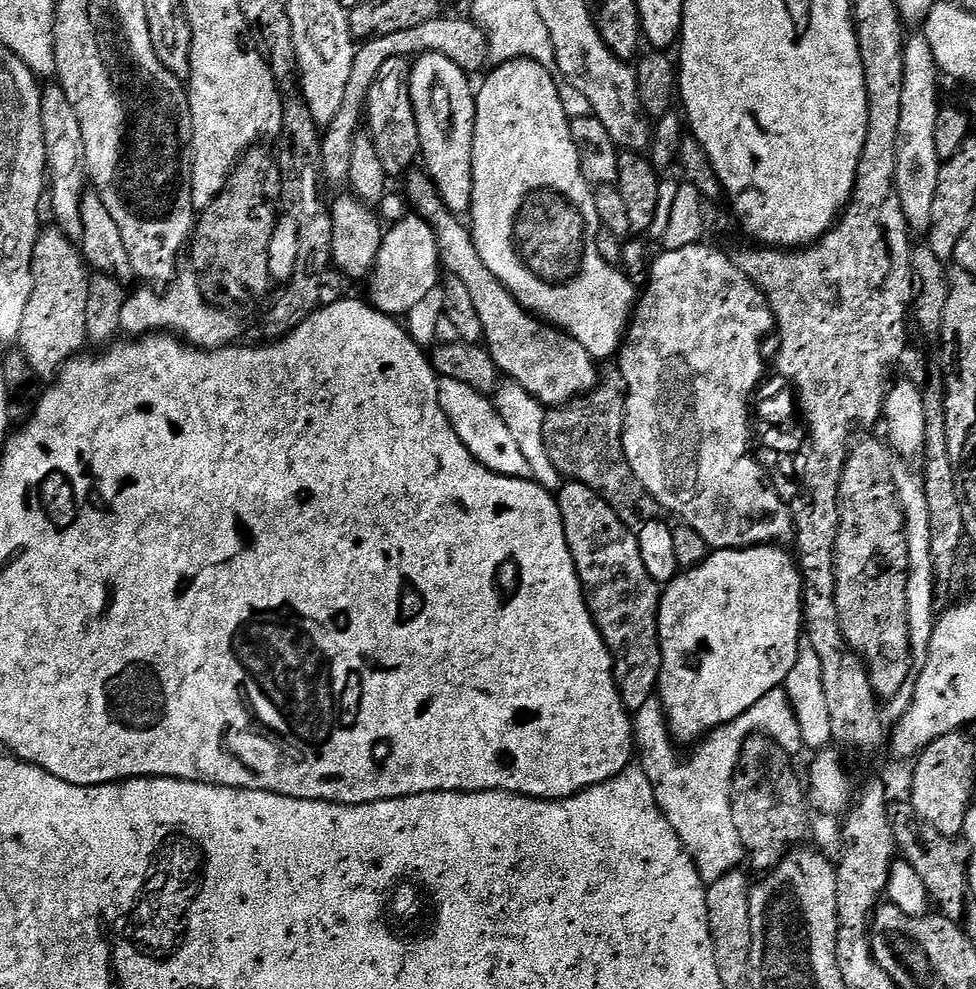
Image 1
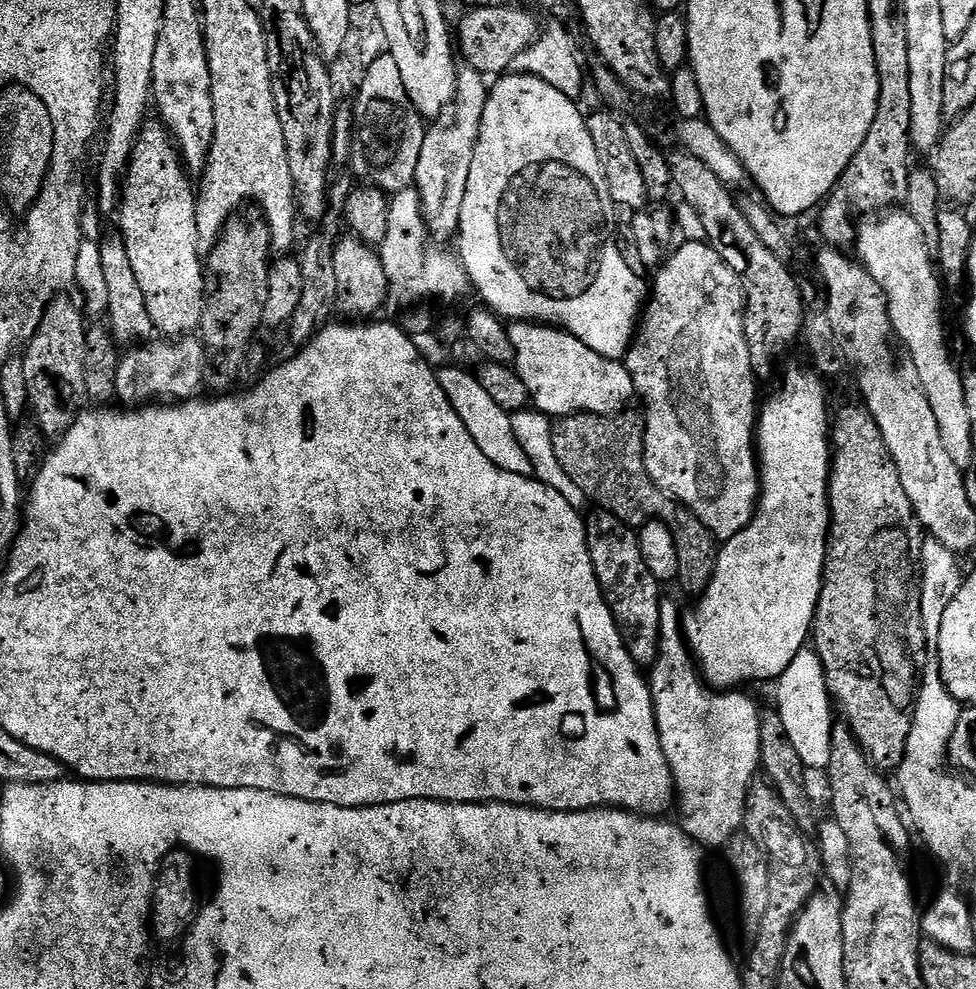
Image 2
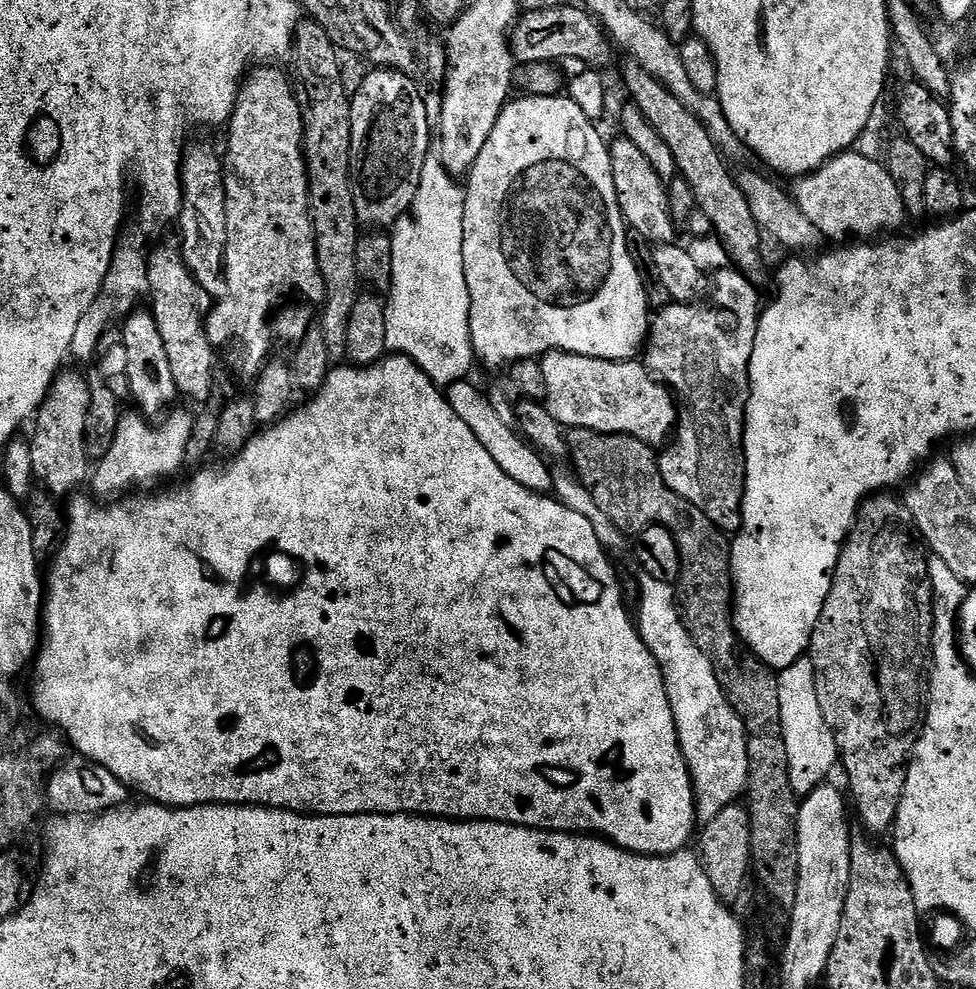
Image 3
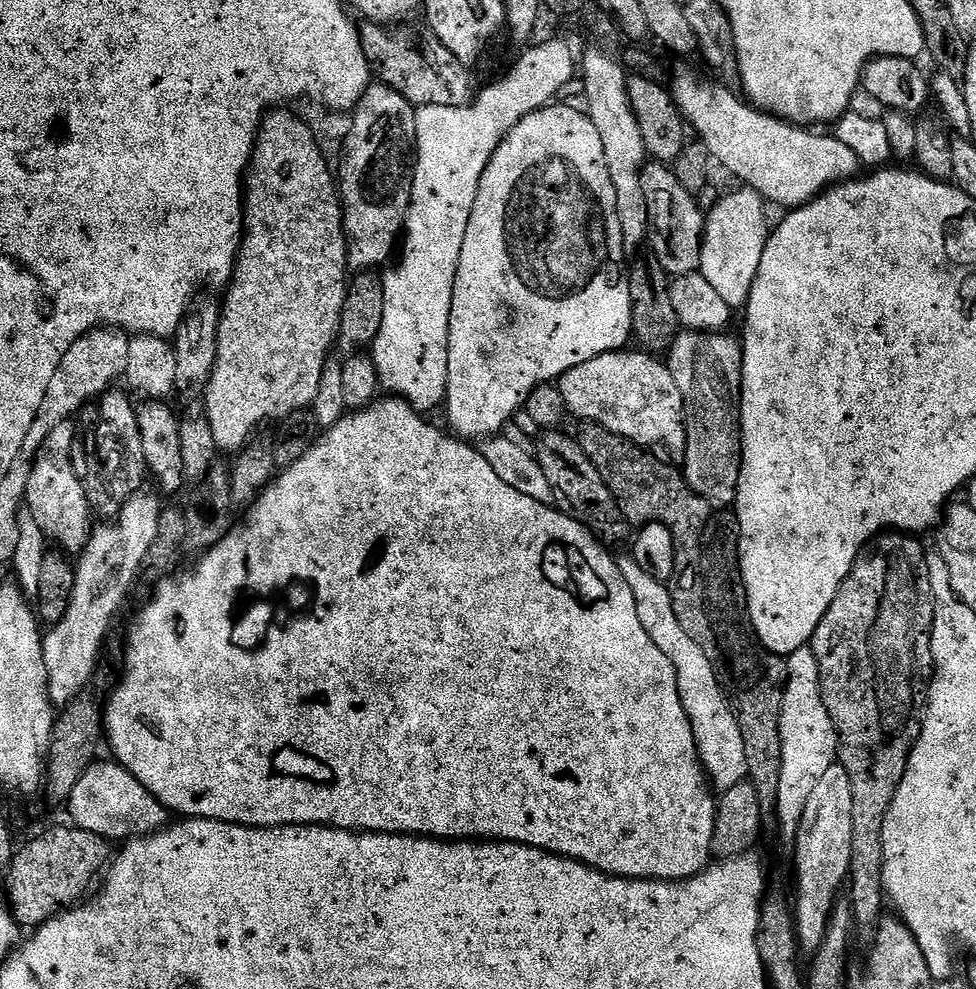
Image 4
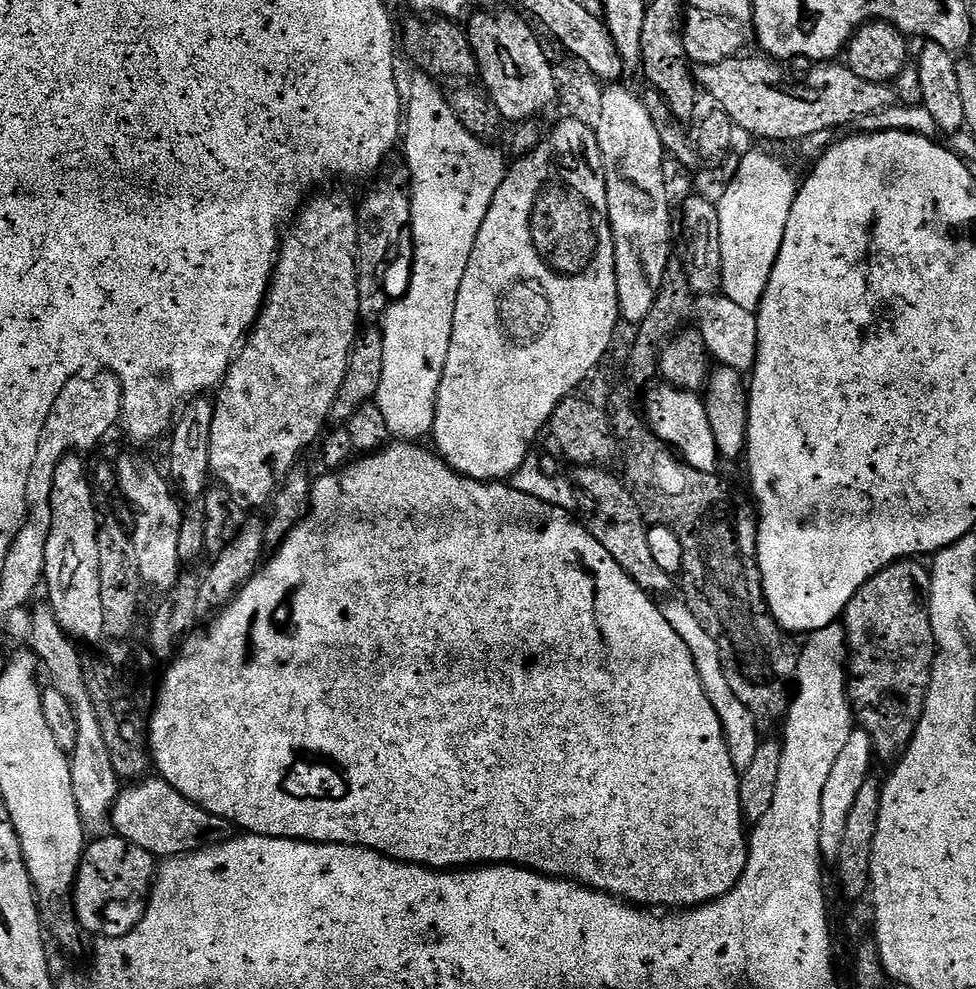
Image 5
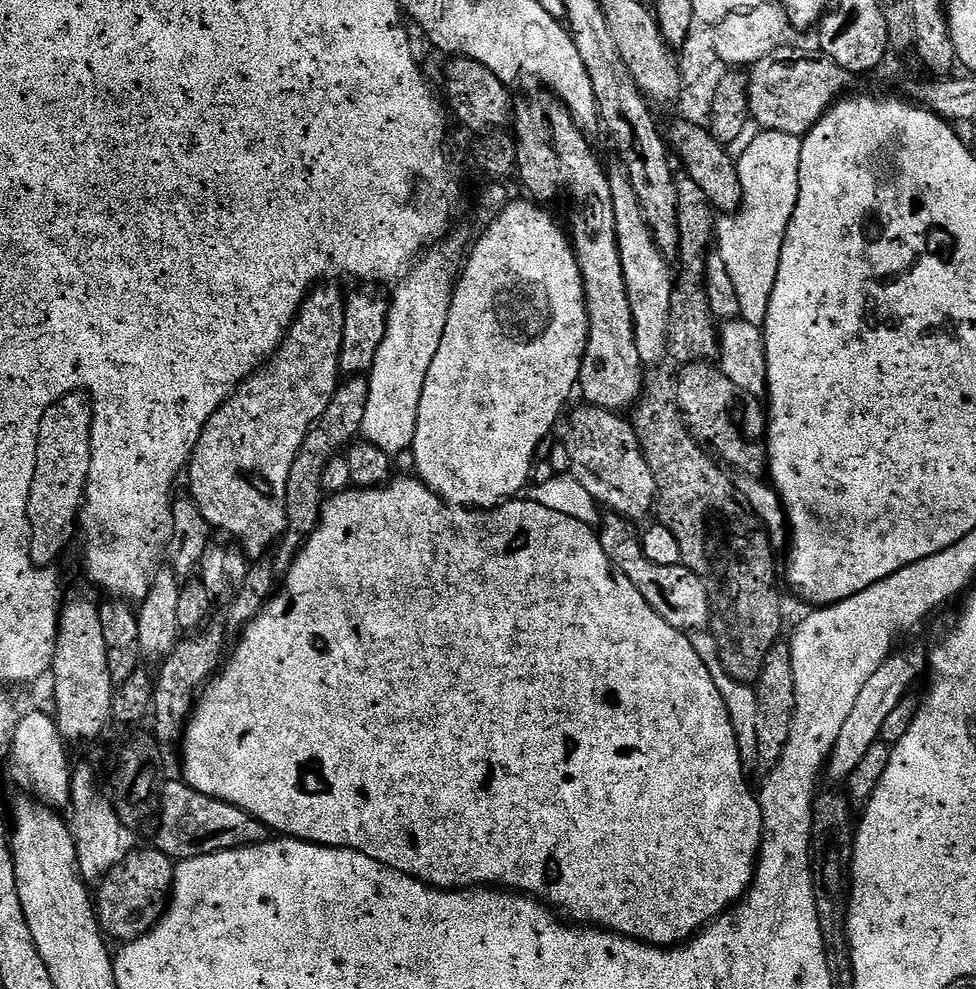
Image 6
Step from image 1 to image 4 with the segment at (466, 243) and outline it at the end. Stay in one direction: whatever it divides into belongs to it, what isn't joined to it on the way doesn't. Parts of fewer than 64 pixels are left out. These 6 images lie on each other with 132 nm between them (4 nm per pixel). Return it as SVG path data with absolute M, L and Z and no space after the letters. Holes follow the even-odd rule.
M617 350L590 358L590 362L582 362L582 366L574 366L574 370L560 377L558 387L568 407L568 416L577 416L580 422L601 424L639 448L654 450L667 463L683 465L688 425L682 390L663 359L643 350L628 351Z

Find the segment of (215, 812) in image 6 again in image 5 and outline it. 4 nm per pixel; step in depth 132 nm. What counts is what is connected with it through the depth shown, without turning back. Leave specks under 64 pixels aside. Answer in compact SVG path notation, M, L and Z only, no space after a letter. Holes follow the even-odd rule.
M156 774L149 775L139 782L129 783L117 791L110 805L110 828L115 835L134 842L134 846L142 846L142 850L152 853L157 858L185 856L187 852L196 852L200 848L207 848L209 844L223 844L225 840L231 840L234 836L234 825L226 818L202 810L202 806L178 794L178 790L171 788Z

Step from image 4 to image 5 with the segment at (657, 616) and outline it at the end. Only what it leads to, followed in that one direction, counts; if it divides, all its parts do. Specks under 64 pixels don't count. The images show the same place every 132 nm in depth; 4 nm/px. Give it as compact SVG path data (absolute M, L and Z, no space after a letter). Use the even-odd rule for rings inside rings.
M683 599L668 600L665 604L663 602L662 613L666 622L669 623L669 626L676 632L681 642L688 648L689 654L696 664L696 670L700 675L704 693L708 696L709 702L712 703L720 719L721 727L724 728L724 739L728 742L728 750L732 755L732 762L737 770L743 770L750 766L751 759L754 758L758 745L758 737L756 738L758 722L742 706L742 702L738 702L734 690L730 690L730 686L726 682L726 674L722 674L722 666L720 665L720 659L716 656L714 642L710 641L710 636L702 630L702 624L694 618L694 614L688 609L688 605L684 603Z

